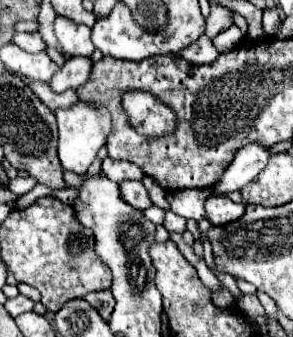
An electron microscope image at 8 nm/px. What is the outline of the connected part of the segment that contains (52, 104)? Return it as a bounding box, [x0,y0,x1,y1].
[16,73,78,111]

